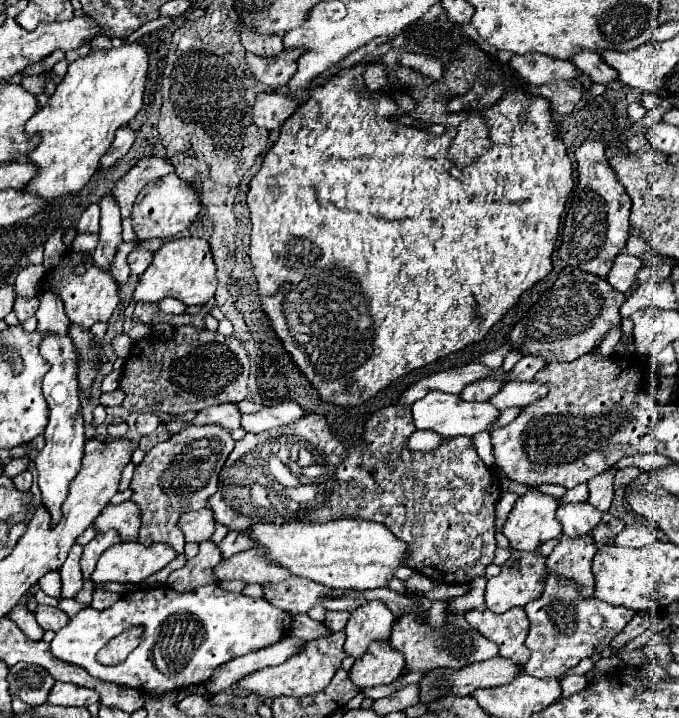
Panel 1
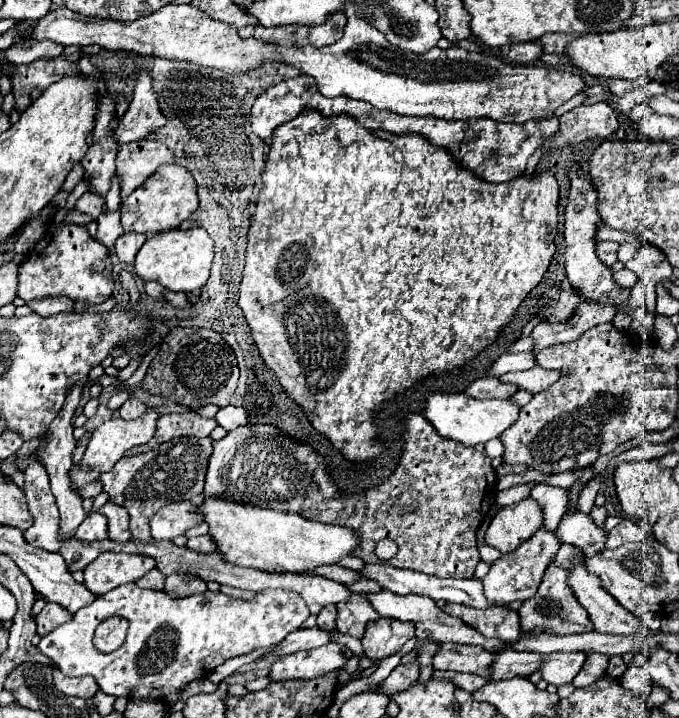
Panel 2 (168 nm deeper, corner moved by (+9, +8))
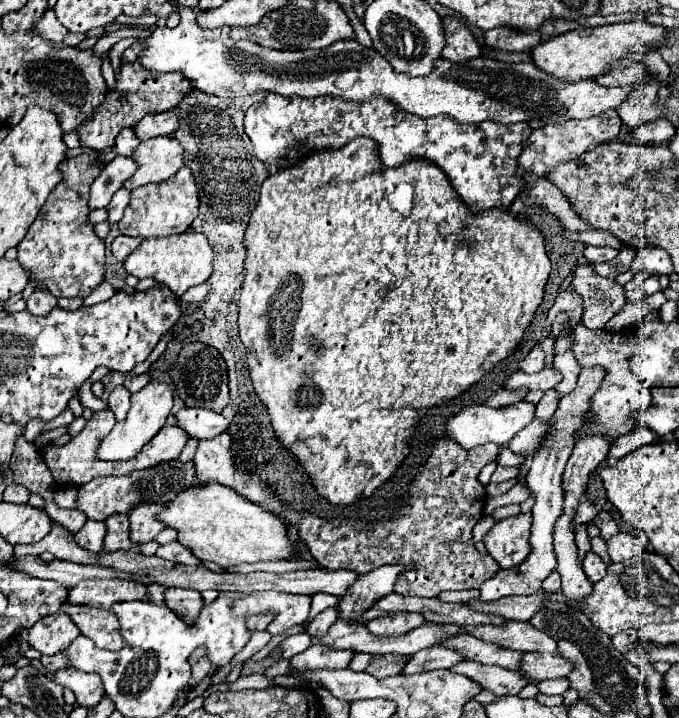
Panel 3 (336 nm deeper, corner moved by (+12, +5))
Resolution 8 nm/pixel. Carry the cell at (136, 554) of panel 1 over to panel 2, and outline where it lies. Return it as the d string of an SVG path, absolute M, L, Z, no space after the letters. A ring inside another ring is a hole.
M107 553L99 555L95 563L89 563L83 573L85 581L83 585L93 593L93 595L103 595L119 585L135 583L143 575L147 575L155 563L143 555L127 555L127 553Z

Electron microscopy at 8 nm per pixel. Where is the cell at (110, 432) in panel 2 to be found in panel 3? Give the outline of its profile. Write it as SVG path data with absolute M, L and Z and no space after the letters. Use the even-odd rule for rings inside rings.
M150 382L146 384L140 392L134 394L132 398L132 408L126 416L124 422L116 422L116 426L110 430L110 434L104 438L104 442L100 442L98 446L98 458L102 460L128 460L132 456L136 456L144 444L148 444L158 432L160 428L166 424L166 418L172 410L172 388L164 382Z

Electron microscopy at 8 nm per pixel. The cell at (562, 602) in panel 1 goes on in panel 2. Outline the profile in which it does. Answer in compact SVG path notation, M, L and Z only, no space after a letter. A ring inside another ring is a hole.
M555 653L547 657L547 663L541 667L541 675L547 683L553 685L565 685L575 679L575 675L581 671L585 663L585 655L579 653Z

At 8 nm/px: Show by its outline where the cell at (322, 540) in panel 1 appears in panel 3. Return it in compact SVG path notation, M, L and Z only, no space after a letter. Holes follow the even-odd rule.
M218 482L180 492L168 504L168 508L158 514L158 520L170 528L176 528L178 542L188 546L202 562L210 560L222 568L270 560L290 560L296 554L298 540L288 536L288 528L276 514L260 508L258 504Z

